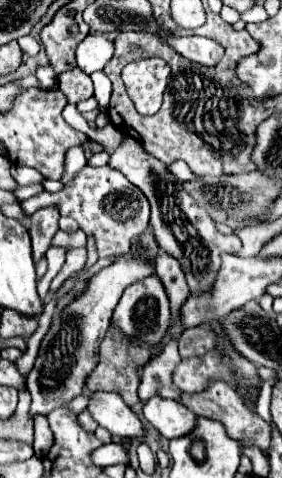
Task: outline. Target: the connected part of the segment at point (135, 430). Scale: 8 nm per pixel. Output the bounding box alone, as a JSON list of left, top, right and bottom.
[88,392,146,440]

